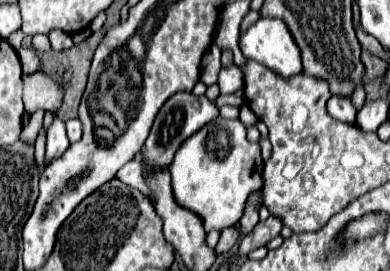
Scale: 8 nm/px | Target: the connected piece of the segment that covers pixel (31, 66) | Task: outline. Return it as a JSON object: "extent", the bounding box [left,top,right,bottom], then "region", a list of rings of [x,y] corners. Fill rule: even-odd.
{"extent":[18,50,40,76],"region":[[[20,50],[18,56],[20,56],[20,62],[22,62],[22,72],[26,76],[40,70],[40,58],[38,58],[36,50]]]}

